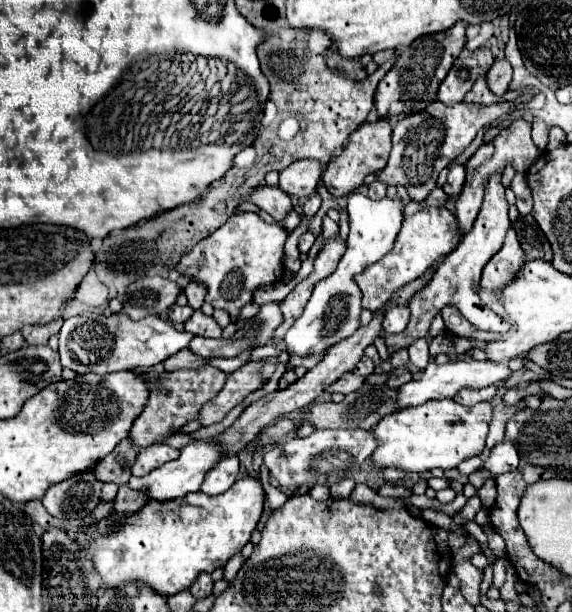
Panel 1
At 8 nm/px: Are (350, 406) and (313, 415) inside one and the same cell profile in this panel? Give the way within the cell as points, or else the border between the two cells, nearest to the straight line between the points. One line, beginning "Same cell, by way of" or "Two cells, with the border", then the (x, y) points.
Same cell, by way of (331, 412)

